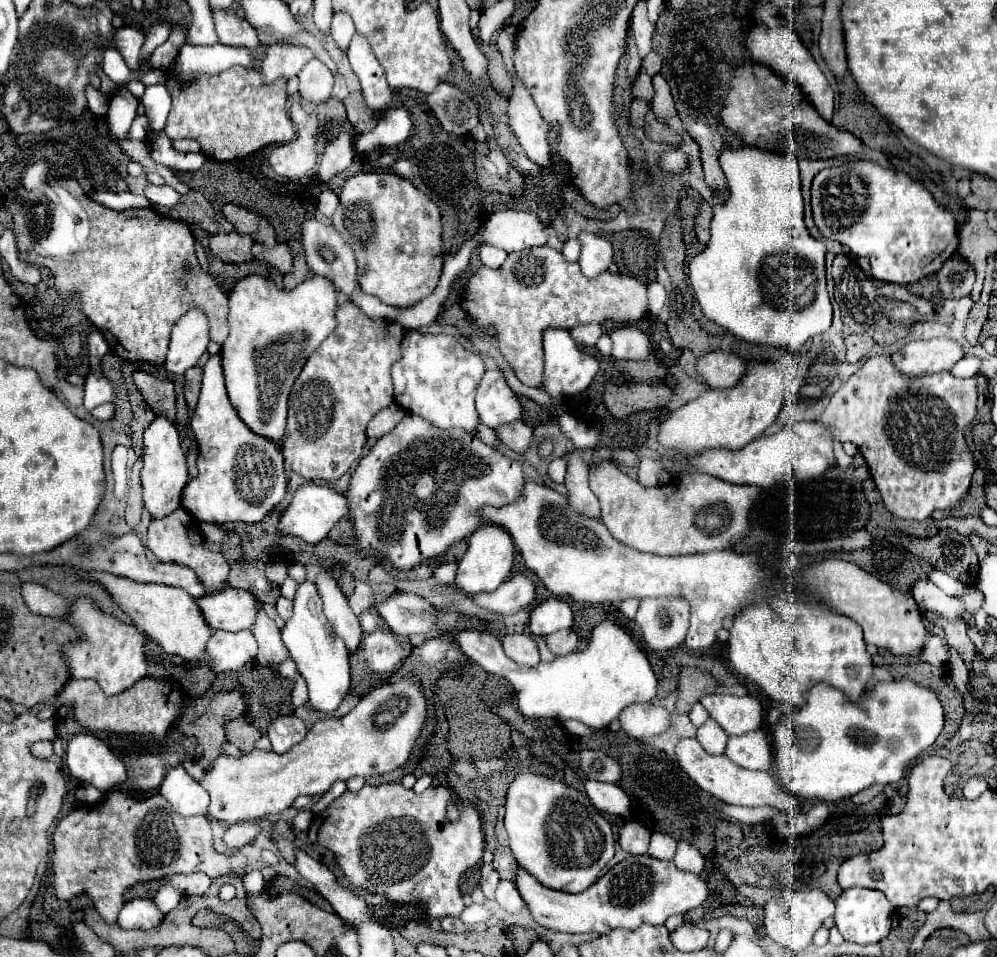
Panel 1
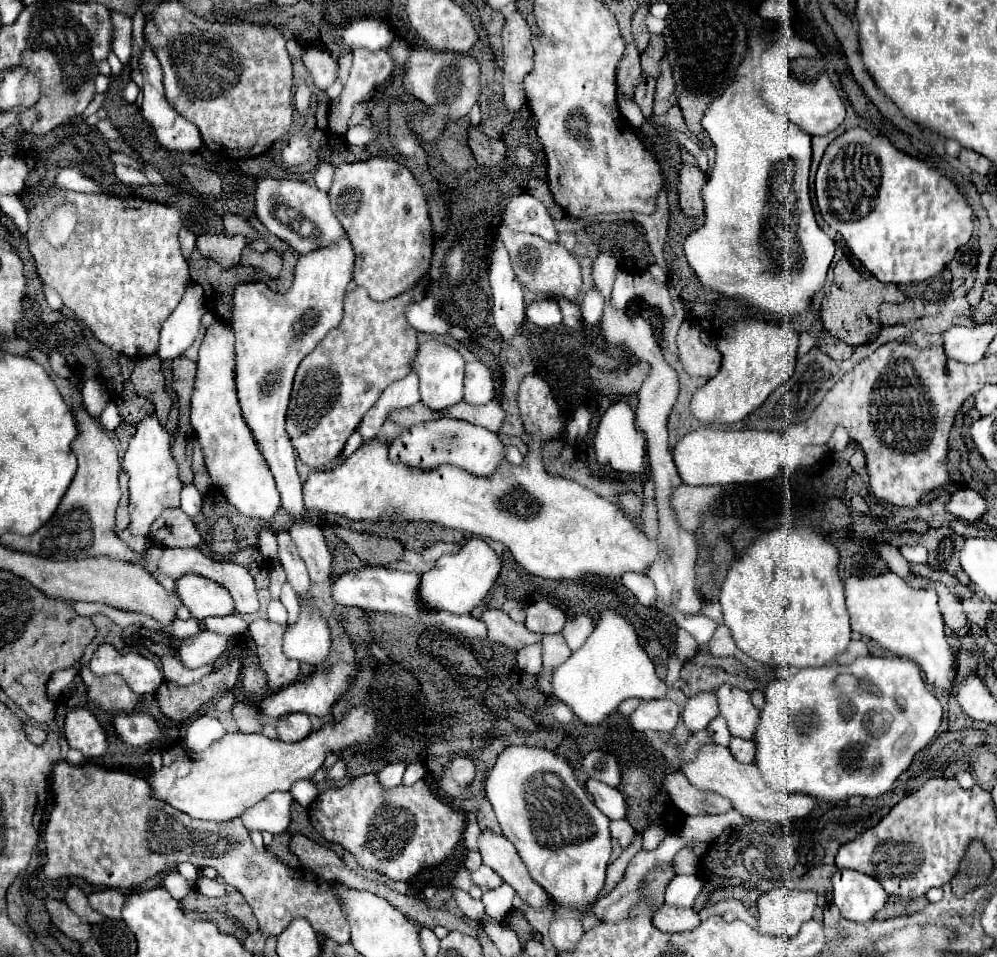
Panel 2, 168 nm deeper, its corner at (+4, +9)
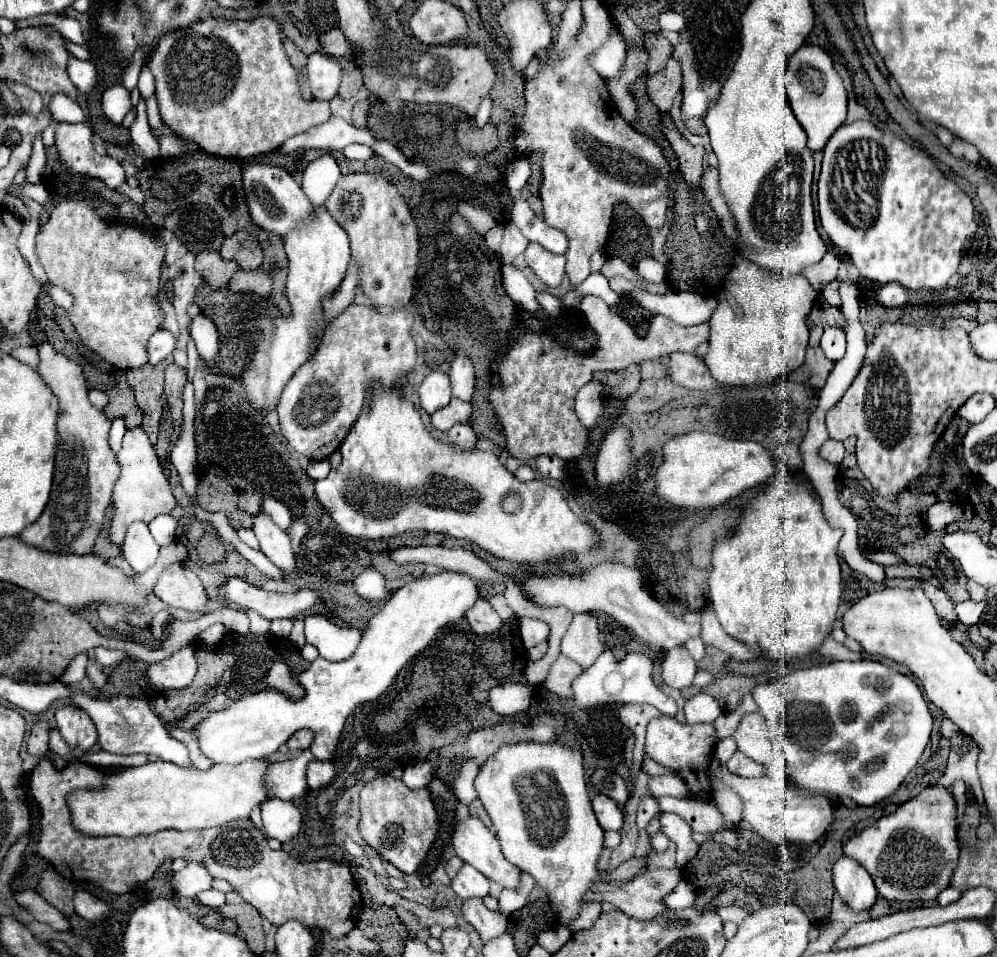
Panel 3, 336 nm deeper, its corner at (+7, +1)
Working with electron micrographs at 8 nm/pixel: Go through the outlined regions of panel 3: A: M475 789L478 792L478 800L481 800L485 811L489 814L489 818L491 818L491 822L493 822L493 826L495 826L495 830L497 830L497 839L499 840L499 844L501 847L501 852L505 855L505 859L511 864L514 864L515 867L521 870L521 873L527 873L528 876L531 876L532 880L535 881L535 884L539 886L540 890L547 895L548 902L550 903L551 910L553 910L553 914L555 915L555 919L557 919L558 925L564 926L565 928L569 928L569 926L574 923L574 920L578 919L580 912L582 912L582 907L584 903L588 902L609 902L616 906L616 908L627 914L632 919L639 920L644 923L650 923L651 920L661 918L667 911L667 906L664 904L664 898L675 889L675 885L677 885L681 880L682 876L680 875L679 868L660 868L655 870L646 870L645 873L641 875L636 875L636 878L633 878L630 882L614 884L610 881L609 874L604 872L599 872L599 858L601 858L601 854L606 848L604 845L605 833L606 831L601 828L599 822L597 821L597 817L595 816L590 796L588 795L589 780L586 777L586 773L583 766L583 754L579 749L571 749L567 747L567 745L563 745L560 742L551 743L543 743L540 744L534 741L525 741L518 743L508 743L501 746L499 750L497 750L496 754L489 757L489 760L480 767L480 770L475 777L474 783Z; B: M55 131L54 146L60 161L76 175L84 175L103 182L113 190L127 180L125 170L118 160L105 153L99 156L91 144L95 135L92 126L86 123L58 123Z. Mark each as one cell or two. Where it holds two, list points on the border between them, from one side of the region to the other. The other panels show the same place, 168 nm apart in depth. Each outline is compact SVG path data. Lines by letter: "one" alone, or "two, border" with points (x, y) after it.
A: two, border (610, 881), (597, 882), (585, 896), (586, 902)
B: one

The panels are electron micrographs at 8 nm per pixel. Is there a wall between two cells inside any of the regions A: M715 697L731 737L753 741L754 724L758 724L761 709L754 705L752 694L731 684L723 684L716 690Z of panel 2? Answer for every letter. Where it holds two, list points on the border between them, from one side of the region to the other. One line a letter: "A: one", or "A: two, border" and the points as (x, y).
A: one

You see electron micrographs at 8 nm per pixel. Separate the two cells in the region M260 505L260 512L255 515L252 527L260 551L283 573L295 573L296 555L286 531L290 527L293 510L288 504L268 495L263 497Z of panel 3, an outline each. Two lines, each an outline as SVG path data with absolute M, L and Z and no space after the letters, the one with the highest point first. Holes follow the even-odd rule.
M266 495L263 497L260 505L260 511L268 514L281 529L286 531L287 527L290 527L293 510L288 504L275 499L275 497Z
M260 511L255 515L252 532L259 541L260 551L283 573L297 571L296 555L292 551L287 531L277 526L268 514Z

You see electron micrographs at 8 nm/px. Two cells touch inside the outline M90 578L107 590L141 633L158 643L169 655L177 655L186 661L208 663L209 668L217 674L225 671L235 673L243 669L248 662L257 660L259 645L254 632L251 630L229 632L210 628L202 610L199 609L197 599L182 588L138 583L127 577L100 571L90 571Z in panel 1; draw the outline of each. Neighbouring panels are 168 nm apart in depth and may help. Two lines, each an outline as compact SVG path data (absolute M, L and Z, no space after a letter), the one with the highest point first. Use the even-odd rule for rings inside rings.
M90 571L90 578L99 582L129 616L132 624L147 635L149 640L158 643L165 653L177 655L186 661L208 663L206 646L214 628L207 625L197 599L184 589L162 584L138 583L127 577L100 571Z
M214 630L214 633L206 646L209 668L220 674L225 671L235 671L243 669L248 662L257 660L259 645L254 632L251 630L229 632Z

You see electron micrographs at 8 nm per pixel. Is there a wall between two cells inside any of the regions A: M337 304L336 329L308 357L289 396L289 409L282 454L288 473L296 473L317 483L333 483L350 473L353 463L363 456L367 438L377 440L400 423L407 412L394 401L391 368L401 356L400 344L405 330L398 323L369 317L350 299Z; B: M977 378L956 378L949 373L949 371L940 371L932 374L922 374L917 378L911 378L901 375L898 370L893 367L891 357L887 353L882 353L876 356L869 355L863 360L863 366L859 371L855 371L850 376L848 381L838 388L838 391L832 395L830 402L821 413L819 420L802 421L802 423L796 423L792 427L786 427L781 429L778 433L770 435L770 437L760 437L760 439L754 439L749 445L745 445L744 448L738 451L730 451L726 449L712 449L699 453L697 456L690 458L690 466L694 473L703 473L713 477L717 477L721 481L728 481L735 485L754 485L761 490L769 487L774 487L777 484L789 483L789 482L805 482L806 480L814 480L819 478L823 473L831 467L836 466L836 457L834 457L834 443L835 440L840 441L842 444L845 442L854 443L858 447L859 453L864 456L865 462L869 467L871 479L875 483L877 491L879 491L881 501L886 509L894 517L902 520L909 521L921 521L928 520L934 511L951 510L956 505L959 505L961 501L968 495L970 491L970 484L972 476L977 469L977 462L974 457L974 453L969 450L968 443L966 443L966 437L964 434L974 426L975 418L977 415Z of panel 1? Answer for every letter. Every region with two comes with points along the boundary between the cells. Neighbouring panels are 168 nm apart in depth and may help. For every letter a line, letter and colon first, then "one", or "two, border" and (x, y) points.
A: two, border (394, 402), (380, 410), (367, 423), (365, 429), (367, 437)
B: two, border (818, 420), (830, 426), (835, 439)

